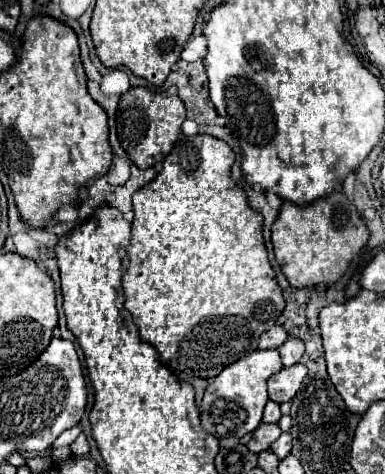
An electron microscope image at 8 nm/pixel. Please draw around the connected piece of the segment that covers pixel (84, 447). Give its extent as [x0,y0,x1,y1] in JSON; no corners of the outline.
[70,434,90,456]

